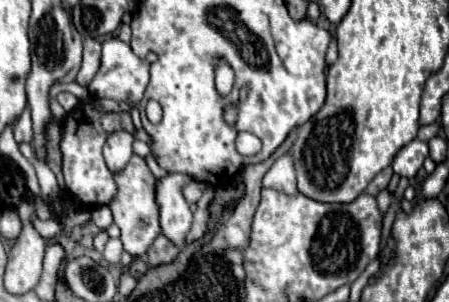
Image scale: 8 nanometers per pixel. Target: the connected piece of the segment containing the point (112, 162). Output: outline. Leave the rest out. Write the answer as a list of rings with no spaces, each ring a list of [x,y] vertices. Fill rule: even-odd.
[[[113,132],[113,136],[109,136],[103,148],[103,156],[111,172],[121,170],[129,162],[129,158],[133,156],[131,144],[133,144],[133,136],[129,132]]]

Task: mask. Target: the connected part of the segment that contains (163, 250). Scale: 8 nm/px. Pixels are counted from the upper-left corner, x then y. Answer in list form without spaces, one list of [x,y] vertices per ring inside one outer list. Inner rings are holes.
[[[163,234],[157,236],[157,240],[151,244],[147,256],[149,256],[149,264],[151,266],[159,266],[159,264],[167,264],[171,262],[181,248],[177,248],[171,240],[167,240]]]

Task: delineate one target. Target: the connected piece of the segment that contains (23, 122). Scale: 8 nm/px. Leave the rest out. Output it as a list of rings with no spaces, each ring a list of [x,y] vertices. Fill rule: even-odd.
[[[29,108],[21,114],[21,118],[17,120],[15,128],[13,128],[13,134],[15,134],[15,140],[21,144],[21,142],[31,142],[31,136],[33,136],[33,128],[31,128],[31,114],[29,114]]]

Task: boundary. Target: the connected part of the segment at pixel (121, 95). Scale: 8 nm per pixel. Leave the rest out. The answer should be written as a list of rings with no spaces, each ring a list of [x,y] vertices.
[[[107,38],[103,42],[103,58],[101,58],[101,68],[95,74],[95,78],[89,84],[89,94],[91,96],[109,96],[113,100],[123,100],[131,106],[135,106],[145,92],[145,86],[149,82],[149,64],[133,54],[129,44],[121,42],[119,38]]]

